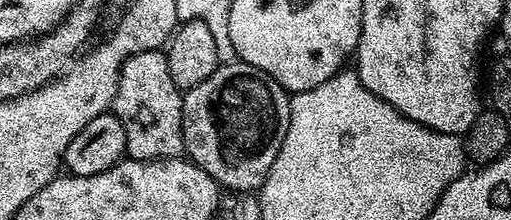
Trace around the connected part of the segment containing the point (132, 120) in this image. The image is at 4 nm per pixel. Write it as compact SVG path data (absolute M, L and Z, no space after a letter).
M162 50L146 51L129 57L123 63L113 104L113 113L125 129L127 155L132 159L178 159L184 154L183 146L184 92L169 73L169 61Z

